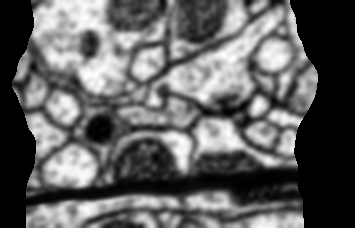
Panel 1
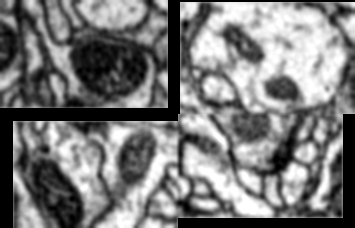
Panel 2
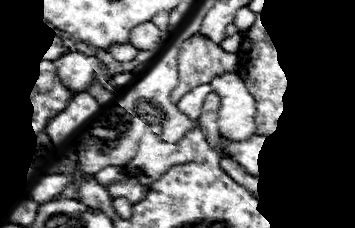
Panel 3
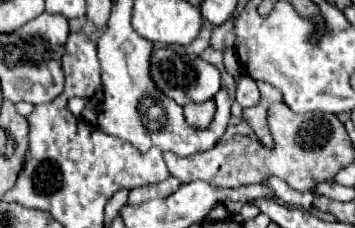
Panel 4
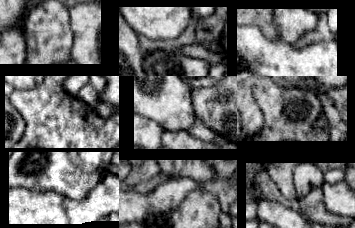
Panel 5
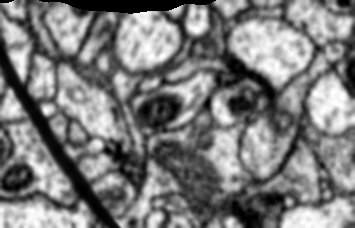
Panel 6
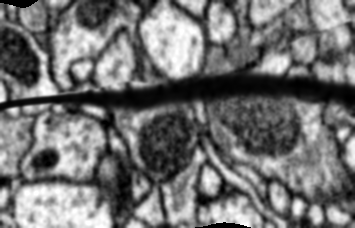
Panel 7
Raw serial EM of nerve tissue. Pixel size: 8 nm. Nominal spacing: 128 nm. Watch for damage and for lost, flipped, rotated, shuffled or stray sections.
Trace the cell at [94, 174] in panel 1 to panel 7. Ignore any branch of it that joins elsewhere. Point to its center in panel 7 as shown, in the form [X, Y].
[175, 40]

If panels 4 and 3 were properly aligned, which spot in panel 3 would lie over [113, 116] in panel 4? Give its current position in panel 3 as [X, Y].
[143, 167]

